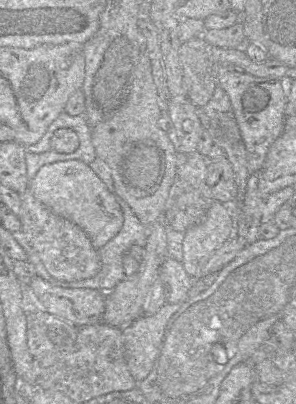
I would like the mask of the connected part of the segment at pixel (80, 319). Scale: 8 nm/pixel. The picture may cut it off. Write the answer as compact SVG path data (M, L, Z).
M36 275L28 283L48 313L76 327L103 322L105 295L99 290L59 287Z

